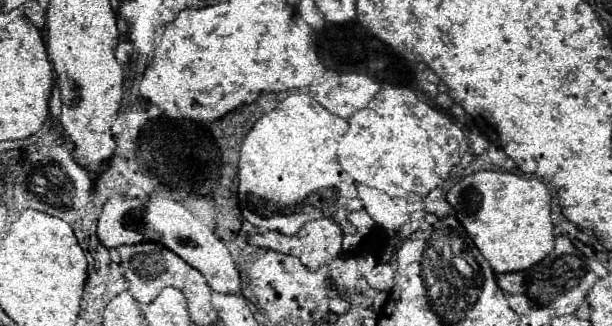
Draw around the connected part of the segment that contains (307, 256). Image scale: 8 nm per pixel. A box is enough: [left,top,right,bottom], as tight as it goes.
[248,217,342,269]

